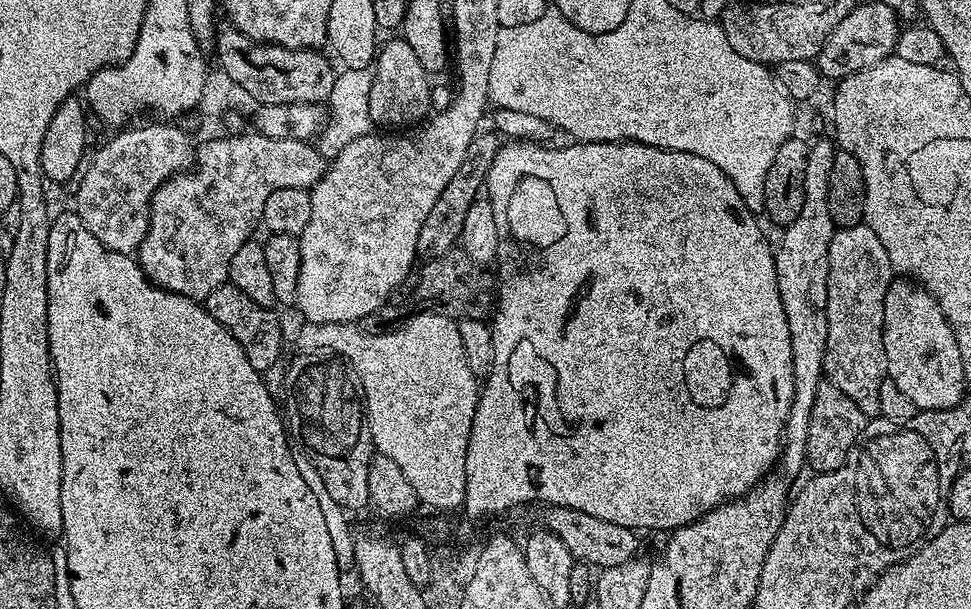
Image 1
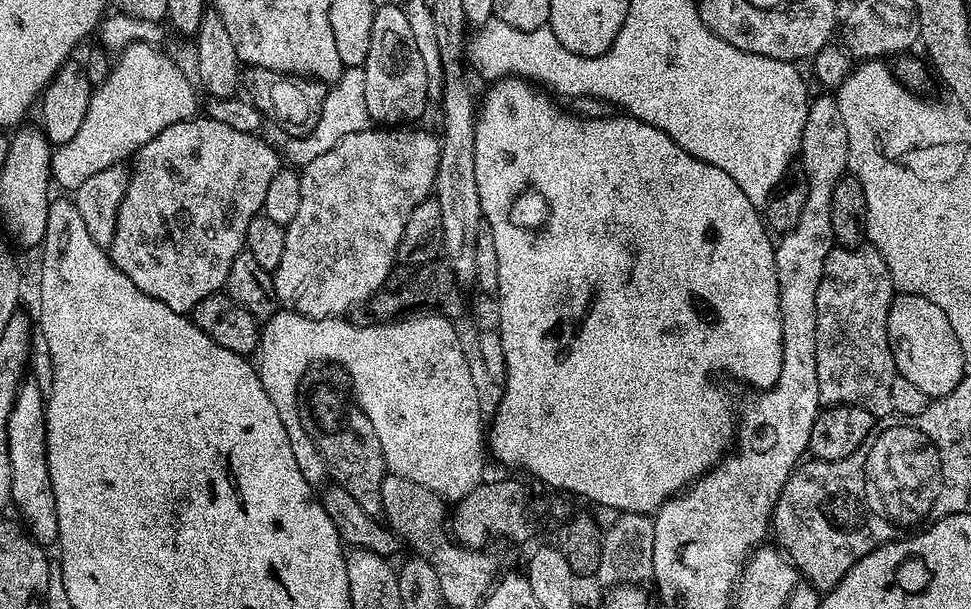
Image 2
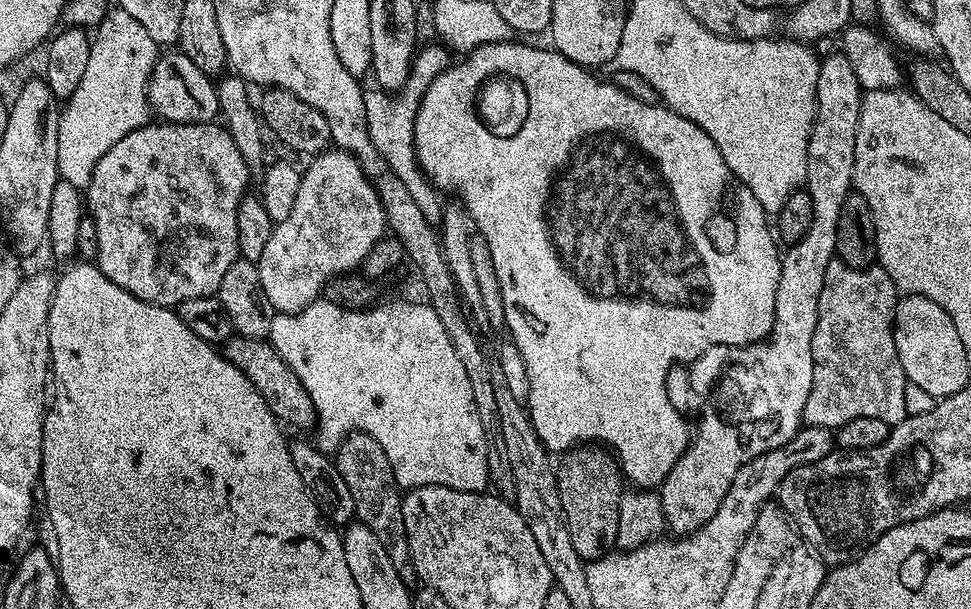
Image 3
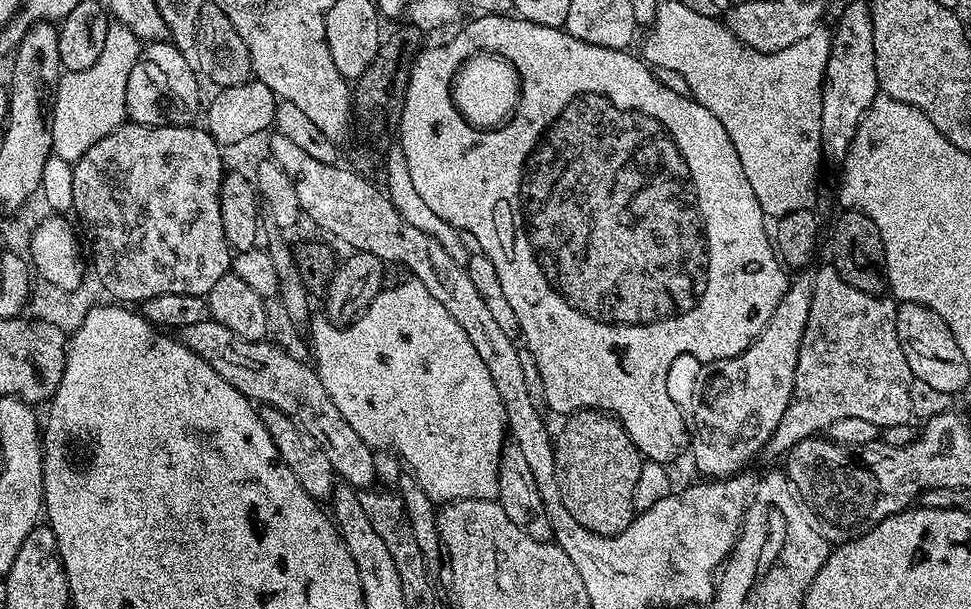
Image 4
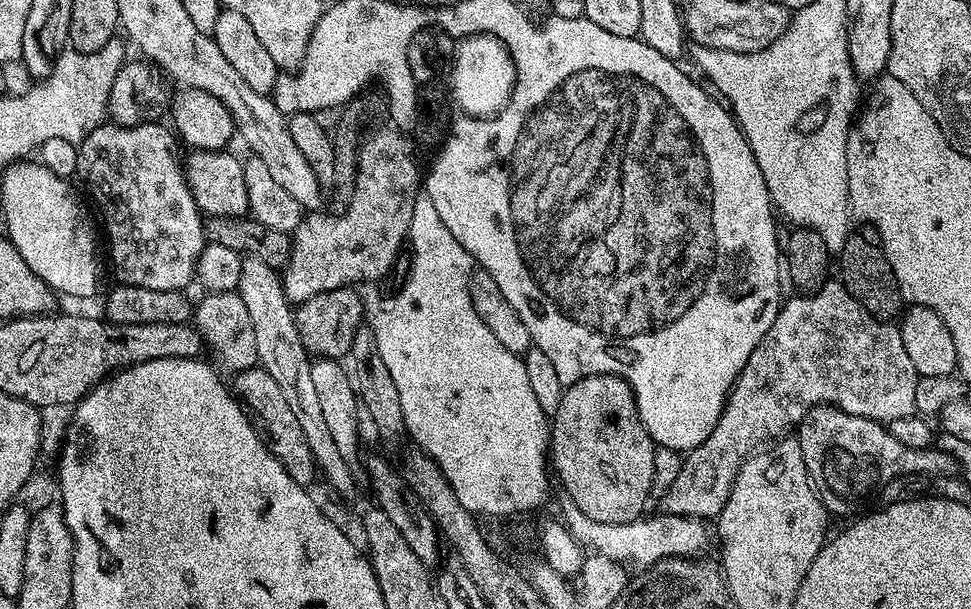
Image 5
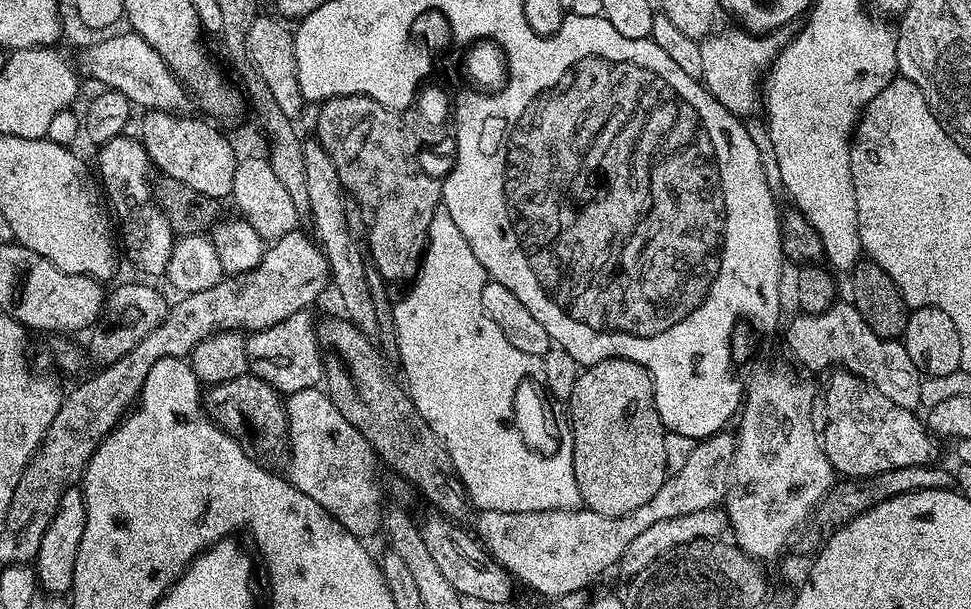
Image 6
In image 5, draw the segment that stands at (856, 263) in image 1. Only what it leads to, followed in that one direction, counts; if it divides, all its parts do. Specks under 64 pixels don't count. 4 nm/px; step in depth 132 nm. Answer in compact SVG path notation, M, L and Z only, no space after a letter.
M830 278L816 292L792 294L789 300L787 297L781 303L778 314L770 326L770 330L766 330L763 342L756 347L754 354L750 354L750 358L746 362L742 374L736 380L736 385L732 387L731 392L728 394L728 401L724 403L724 409L718 418L716 429L710 434L710 438L706 438L706 442L702 442L702 446L693 448L691 452L681 459L678 479L671 484L670 490L662 498L662 504L664 504L663 511L670 516L688 516L692 520L699 520L701 522L708 522L708 519L711 521L713 518L719 517L722 506L726 506L726 498L730 498L730 490L734 486L734 478L745 460L753 455L761 446L787 437L791 433L788 432L791 428L792 431L799 429L802 418L806 418L808 411L820 404L832 404L835 408L841 408L846 414L854 414L855 416L879 420L881 422L917 415L916 403L914 402L914 390L916 389L917 379L914 362L910 362L910 354L906 354L906 346L902 346L902 334L899 327L895 323L880 320L877 316L869 314L858 302L858 298L854 298L850 294L850 290L846 290L839 279Z

